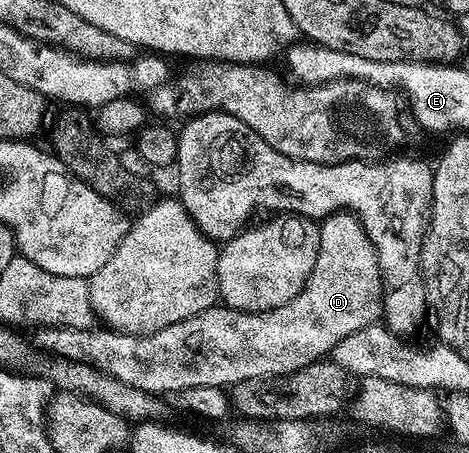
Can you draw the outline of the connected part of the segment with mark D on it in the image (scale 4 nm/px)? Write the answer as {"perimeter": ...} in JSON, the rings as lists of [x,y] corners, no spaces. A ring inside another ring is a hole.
{"perimeter":[[[335,211],[333,215],[329,215],[327,219],[320,223],[320,261],[318,270],[314,272],[311,279],[308,280],[308,286],[300,290],[298,297],[294,297],[294,301],[290,301],[284,307],[270,309],[269,311],[249,311],[247,313],[241,313],[232,310],[231,307],[213,305],[207,307],[206,310],[202,313],[198,313],[194,317],[186,317],[186,321],[178,321],[174,325],[166,325],[166,329],[158,329],[152,335],[125,335],[123,331],[117,331],[115,329],[96,331],[97,329],[89,329],[86,327],[42,327],[35,332],[36,339],[34,338],[34,343],[41,352],[47,353],[49,356],[57,359],[69,359],[70,361],[76,361],[82,365],[88,365],[94,369],[98,369],[102,373],[106,373],[110,377],[114,377],[118,381],[122,381],[126,385],[134,385],[134,389],[142,389],[151,395],[165,397],[164,395],[170,394],[171,391],[186,393],[190,389],[198,389],[199,387],[222,387],[231,389],[246,378],[260,378],[263,375],[292,375],[296,371],[306,369],[307,366],[315,363],[315,361],[321,357],[327,356],[338,345],[338,341],[342,341],[342,337],[350,337],[350,333],[358,333],[358,329],[366,329],[366,325],[377,322],[377,320],[381,318],[381,315],[382,271],[378,266],[376,246],[372,243],[363,224],[360,223],[359,217],[350,211]]]}

